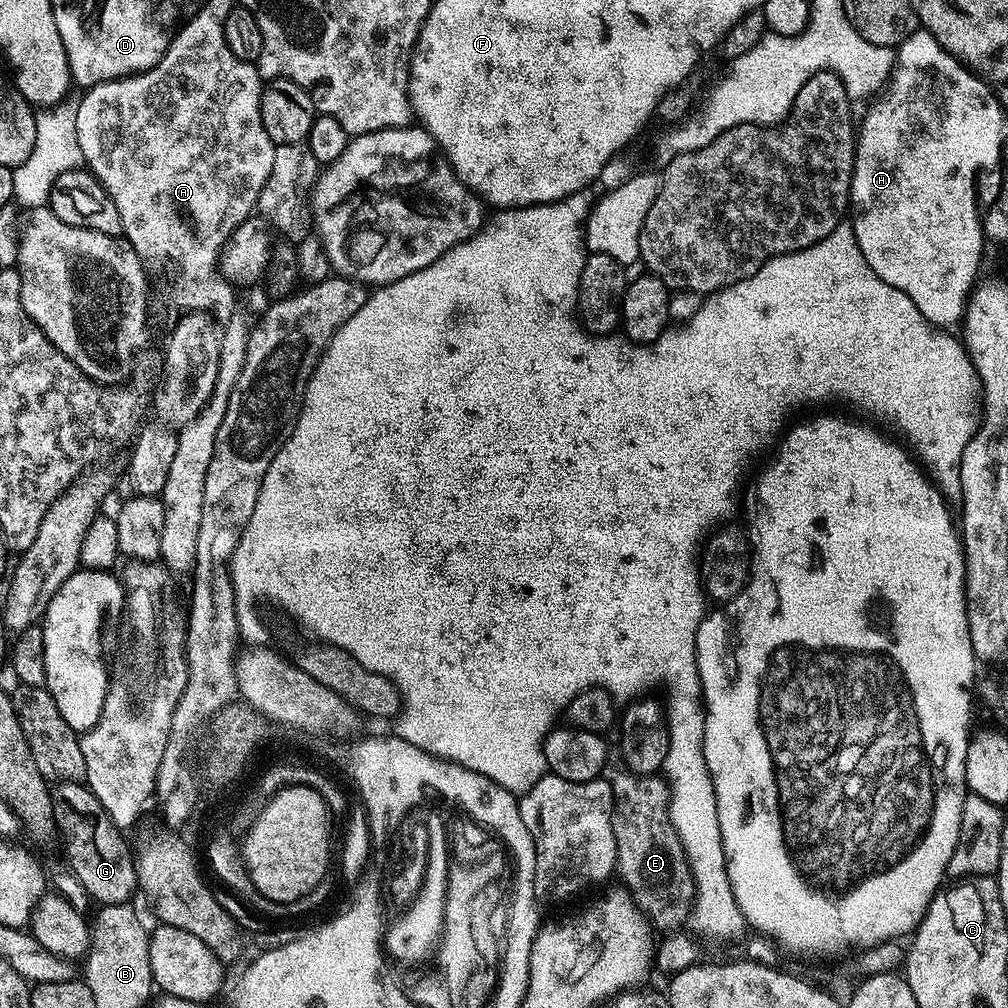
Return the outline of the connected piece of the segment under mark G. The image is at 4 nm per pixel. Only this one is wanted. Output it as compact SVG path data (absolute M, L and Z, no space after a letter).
M64 782L59 785L60 789L55 789L54 792L54 807L56 810L56 823L61 829L68 828L68 862L72 866L70 868L71 875L75 876L76 881L84 887L84 891L88 893L89 897L97 905L103 906L107 904L126 904L129 903L133 898L132 895L137 895L138 885L136 882L136 858L133 852L133 849L128 848L128 844L124 841L125 833L121 829L116 827L115 822L110 818L110 814L106 814L106 810L102 806L102 802L98 802L98 798L86 787L83 783L80 782Z

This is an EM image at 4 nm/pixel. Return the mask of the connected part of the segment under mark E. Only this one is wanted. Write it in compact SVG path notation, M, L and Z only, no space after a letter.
M616 746L609 749L603 775L611 782L612 786L612 825L616 831L618 872L624 875L625 882L623 881L623 883L657 929L683 929L680 927L683 924L685 927L685 924L689 921L692 898L695 892L688 859L682 850L682 842L678 842L678 834L668 817L669 794L667 781L657 775L633 775L629 768L625 766L625 762L620 756L620 749Z

